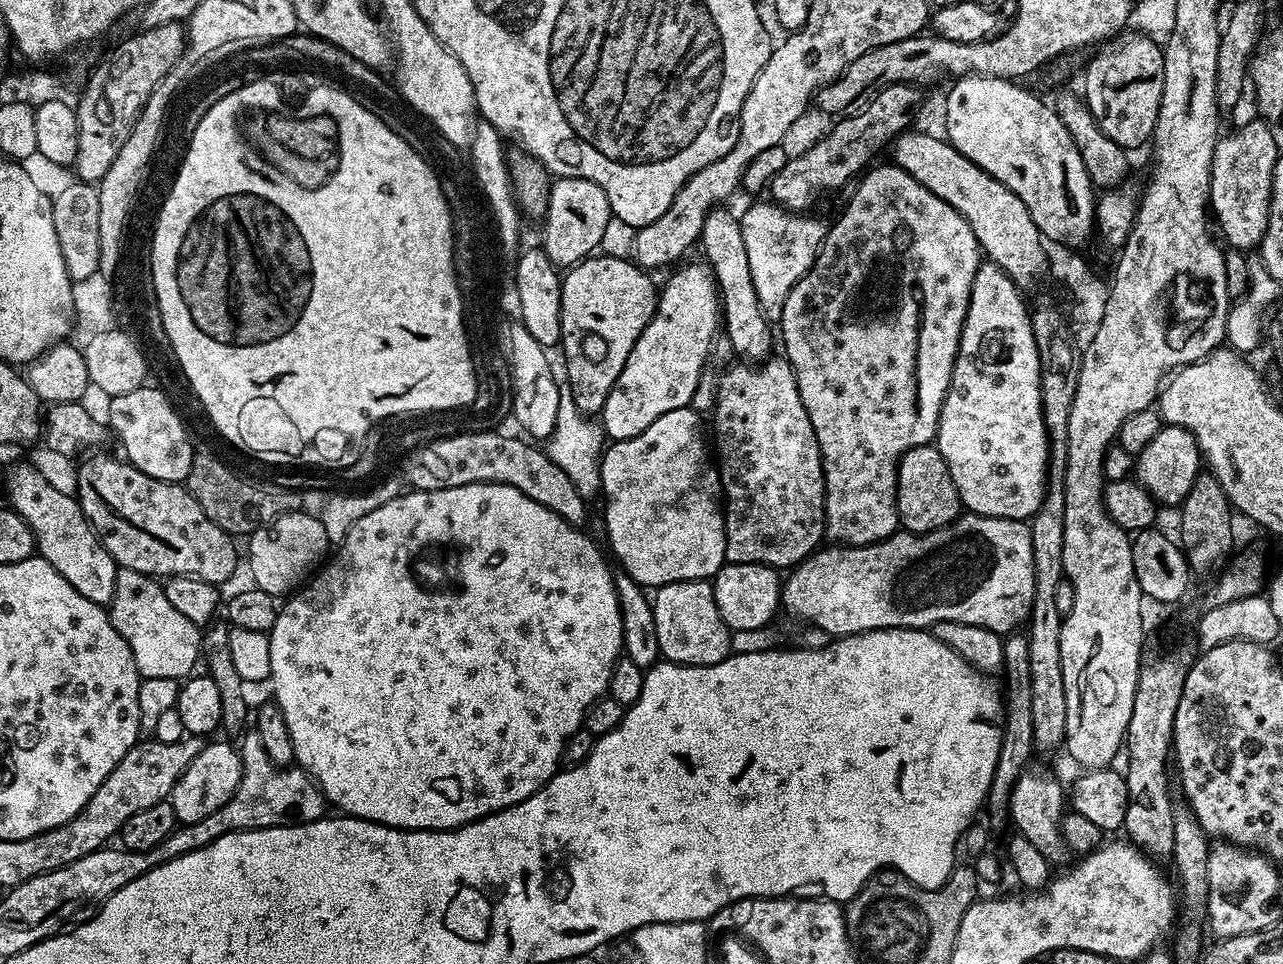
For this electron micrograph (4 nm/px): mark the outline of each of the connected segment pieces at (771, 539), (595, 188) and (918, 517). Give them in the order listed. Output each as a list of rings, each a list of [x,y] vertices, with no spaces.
[[[776,354],[771,358],[760,362],[736,362],[736,365],[725,374],[724,377],[719,377],[716,385],[716,407],[710,413],[710,432],[716,435],[716,450],[714,446],[714,456],[718,461],[718,475],[720,477],[720,487],[722,489],[722,531],[724,533],[724,555],[723,559],[730,564],[769,564],[771,568],[777,570],[788,570],[800,563],[806,557],[811,556],[813,552],[821,547],[822,541],[826,536],[826,529],[824,527],[824,467],[822,466],[822,458],[820,457],[820,447],[818,446],[818,438],[814,434],[814,426],[810,426],[810,418],[806,414],[806,410],[802,406],[802,398],[798,394],[798,382],[794,370],[788,365],[787,359],[783,355]]]
[[[561,176],[551,181],[548,189],[548,208],[542,217],[544,241],[542,247],[557,269],[567,270],[573,264],[587,260],[599,249],[606,222],[613,220],[606,190],[586,178]]]
[[[932,444],[911,448],[896,465],[896,513],[900,516],[899,527],[906,532],[933,532],[947,528],[961,512],[960,495],[954,486],[954,478],[950,478],[950,470],[939,450]]]

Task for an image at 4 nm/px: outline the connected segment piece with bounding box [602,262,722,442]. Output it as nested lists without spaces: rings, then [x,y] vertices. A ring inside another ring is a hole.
[[[699,263],[688,264],[685,268],[677,267],[677,272],[659,289],[652,321],[648,323],[646,330],[642,330],[638,342],[634,342],[634,350],[630,350],[622,366],[622,374],[618,374],[604,403],[602,427],[609,441],[623,442],[640,436],[642,430],[658,422],[662,414],[670,414],[674,410],[691,405],[694,390],[705,375],[704,363],[712,352],[712,339],[715,338],[716,332],[718,336],[718,329],[722,324],[722,305],[718,299],[716,277],[707,263]]]

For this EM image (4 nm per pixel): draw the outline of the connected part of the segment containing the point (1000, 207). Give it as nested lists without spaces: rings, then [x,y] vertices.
[[[916,131],[902,132],[896,137],[890,148],[891,163],[954,206],[954,210],[966,218],[970,230],[974,230],[981,253],[997,264],[1017,288],[1027,290],[1035,282],[1036,275],[1047,269],[1048,262],[1042,250],[1040,231],[1034,226],[1034,218],[1030,218],[1030,210],[1026,210],[1026,202],[1022,202],[1014,190],[1002,186],[998,178],[970,162],[970,158],[963,156],[947,139],[940,137],[939,140],[928,132]]]

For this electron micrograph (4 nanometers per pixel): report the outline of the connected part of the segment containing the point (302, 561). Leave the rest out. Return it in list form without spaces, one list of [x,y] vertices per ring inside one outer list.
[[[304,510],[288,512],[247,537],[251,583],[266,594],[284,598],[295,593],[321,567],[322,561],[329,555],[330,541],[324,524],[315,515],[307,516],[306,513]]]

